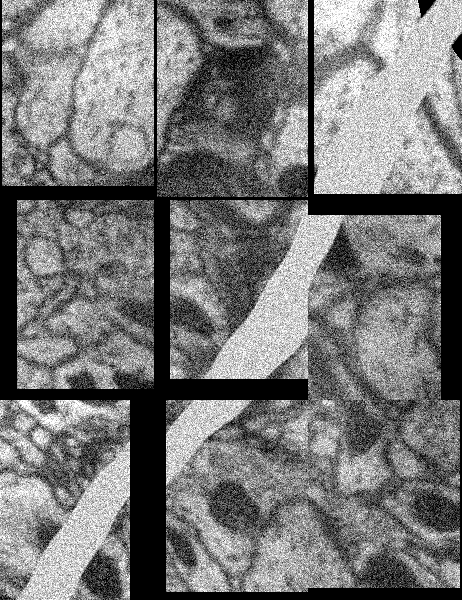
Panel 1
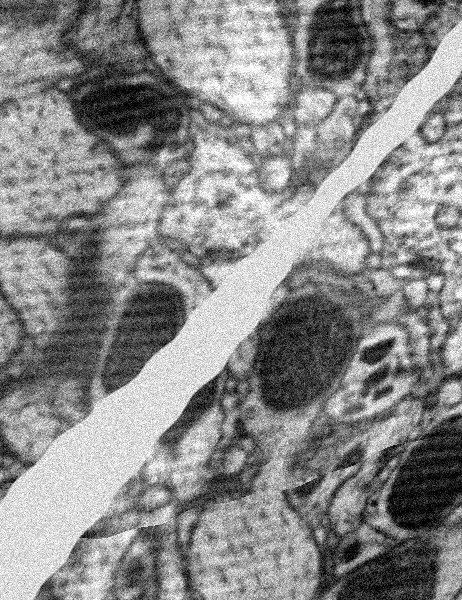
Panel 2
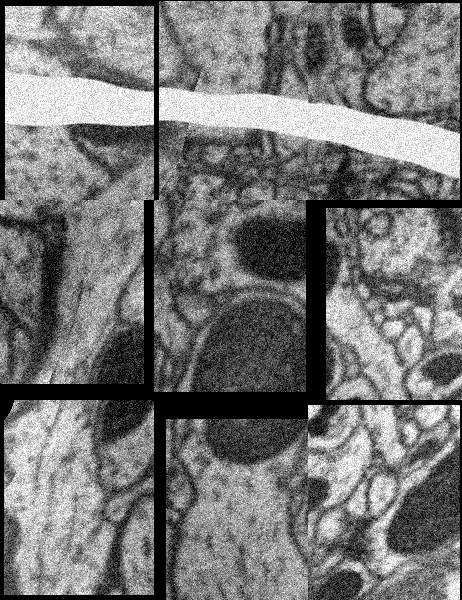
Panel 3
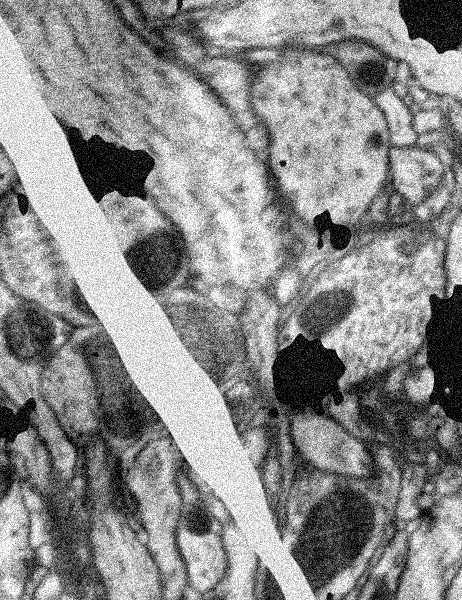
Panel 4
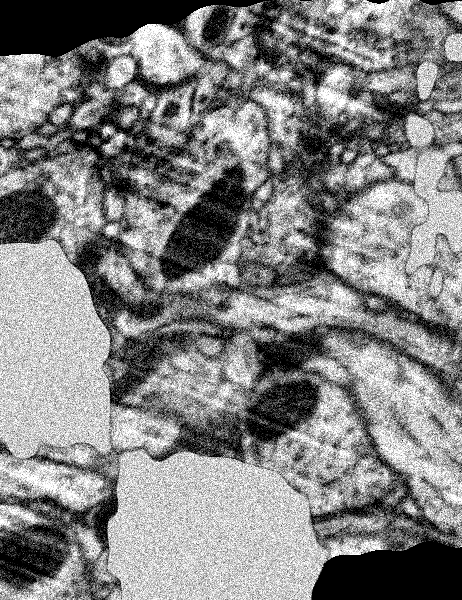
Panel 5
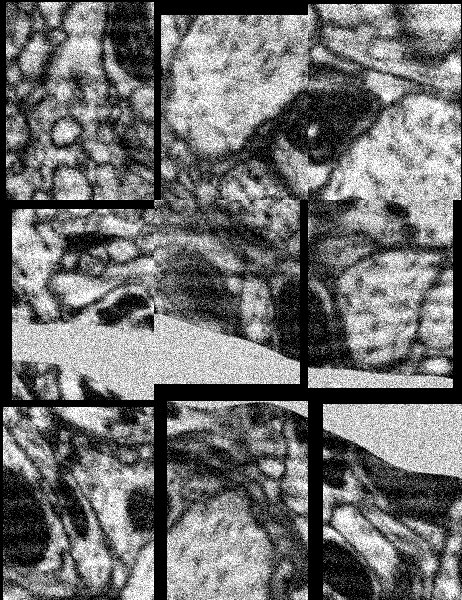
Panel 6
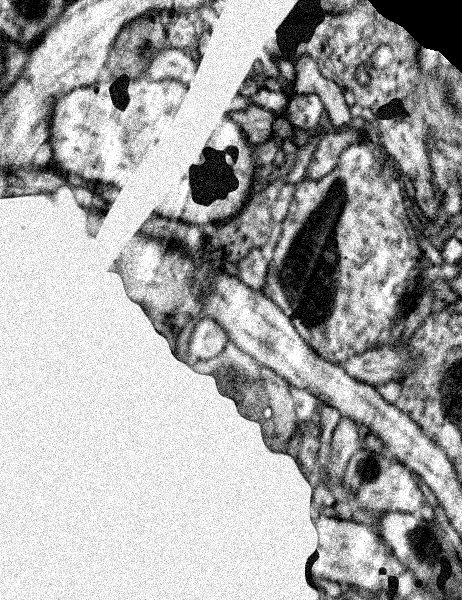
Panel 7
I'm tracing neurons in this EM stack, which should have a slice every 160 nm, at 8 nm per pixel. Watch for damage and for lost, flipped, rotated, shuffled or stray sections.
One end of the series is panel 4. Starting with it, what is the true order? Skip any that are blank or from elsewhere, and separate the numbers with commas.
4, 7, 5, 1, 6, 2, 3

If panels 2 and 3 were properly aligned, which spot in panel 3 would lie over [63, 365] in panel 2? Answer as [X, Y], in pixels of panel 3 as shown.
[62, 434]

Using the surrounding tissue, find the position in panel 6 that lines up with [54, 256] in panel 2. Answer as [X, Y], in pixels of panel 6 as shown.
[398, 247]

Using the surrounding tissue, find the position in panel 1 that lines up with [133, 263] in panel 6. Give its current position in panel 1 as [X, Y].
[111, 299]

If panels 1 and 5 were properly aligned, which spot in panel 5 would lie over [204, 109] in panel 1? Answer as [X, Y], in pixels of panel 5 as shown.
[398, 341]

